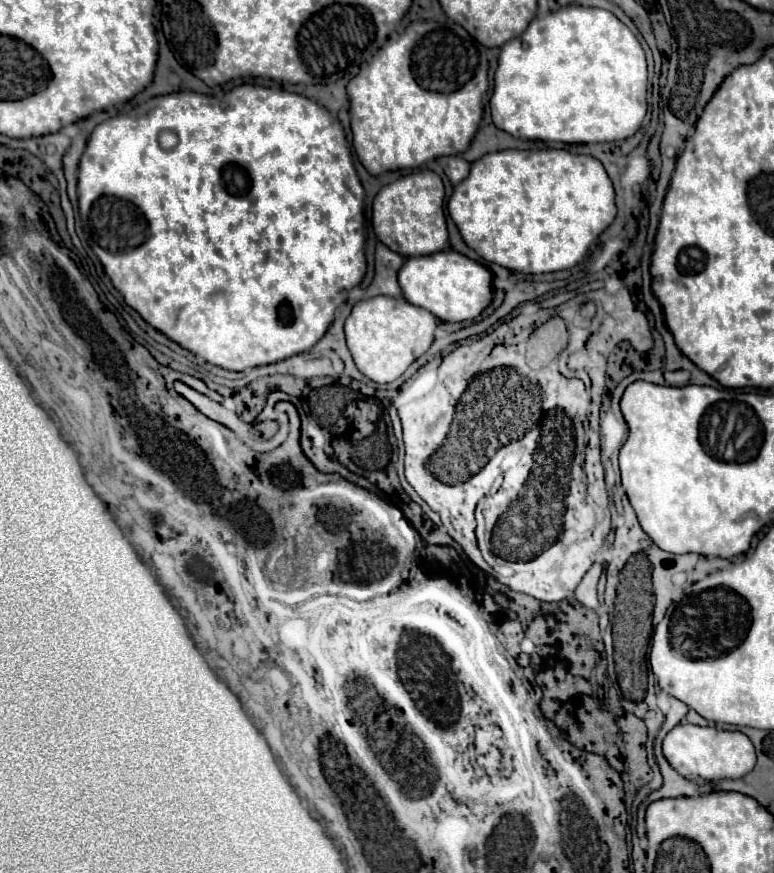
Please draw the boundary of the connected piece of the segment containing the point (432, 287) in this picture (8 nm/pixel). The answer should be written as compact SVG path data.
M453 249L409 257L399 271L399 285L409 303L431 311L441 321L471 321L479 317L493 299L491 271Z

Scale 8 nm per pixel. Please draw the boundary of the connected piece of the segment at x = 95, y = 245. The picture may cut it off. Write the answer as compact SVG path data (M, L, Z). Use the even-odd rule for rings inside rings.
M251 83L233 87L220 99L195 91L179 91L153 97L147 103L125 112L125 115L111 117L97 125L79 163L79 213L83 229L89 235L91 249L101 259L105 273L121 291L125 303L133 307L151 327L165 333L169 339L173 339L193 355L199 355L205 361L229 371L245 371L309 351L333 323L335 311L341 303L345 303L349 289L359 285L365 275L365 191L353 167L351 149L347 145L343 127L339 141L339 125L339 119L313 99L283 89ZM163 131L173 131L179 137L175 149L163 149L159 145L157 137Z

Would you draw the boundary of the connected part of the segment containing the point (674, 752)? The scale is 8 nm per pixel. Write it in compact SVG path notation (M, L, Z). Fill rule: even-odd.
M679 723L667 733L663 741L663 753L675 771L679 771L683 777L689 777L697 783L723 779L723 777L739 779L745 773L749 773L757 761L755 747L745 733L719 731L715 727L699 727L691 723Z

